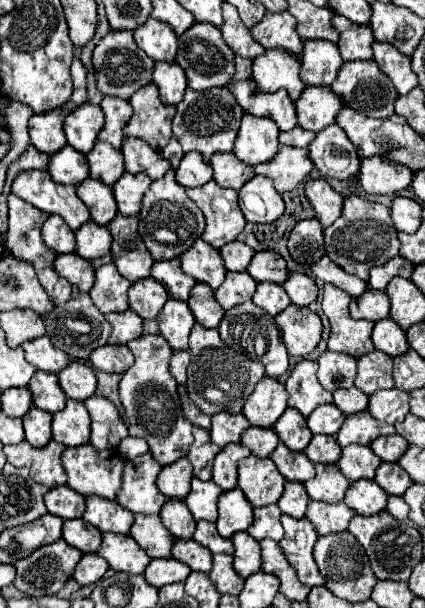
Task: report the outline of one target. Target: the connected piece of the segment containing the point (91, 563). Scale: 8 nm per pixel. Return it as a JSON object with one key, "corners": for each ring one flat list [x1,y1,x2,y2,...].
{"corners":[[97,552,93,554,83,554,83,558,79,560,79,564,75,566,75,582,79,582,81,586,87,586,87,584,95,584,97,580,103,578,103,574,107,572,109,564,107,560,103,560,103,556,99,556]]}

